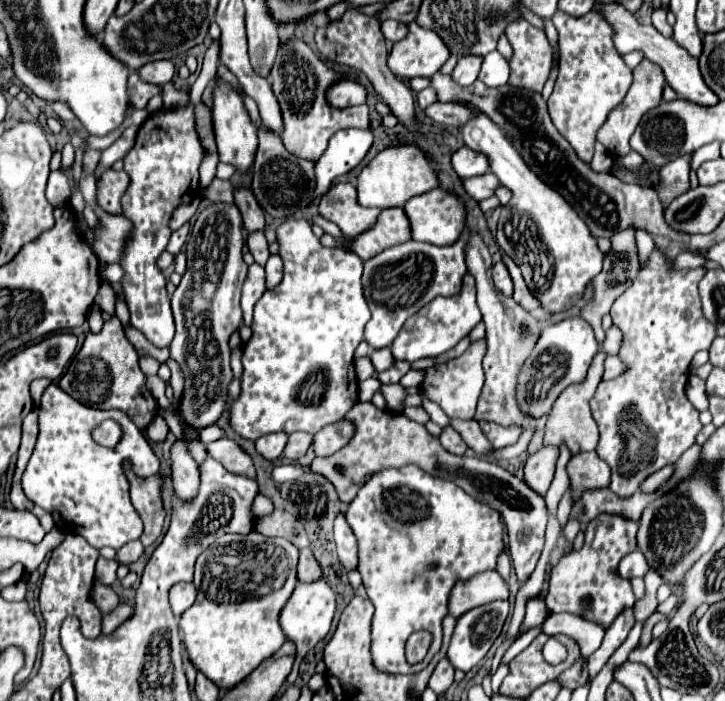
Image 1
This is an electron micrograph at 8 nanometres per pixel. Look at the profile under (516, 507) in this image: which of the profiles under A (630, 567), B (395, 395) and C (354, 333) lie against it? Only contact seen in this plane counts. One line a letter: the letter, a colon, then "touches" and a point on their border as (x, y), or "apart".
A: apart
B: touches (394, 410)
C: touches (350, 409)

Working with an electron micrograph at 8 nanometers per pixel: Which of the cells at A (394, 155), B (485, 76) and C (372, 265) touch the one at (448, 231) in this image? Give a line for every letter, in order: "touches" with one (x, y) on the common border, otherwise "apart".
A: touches (418, 195)
B: apart
C: touches (434, 243)

